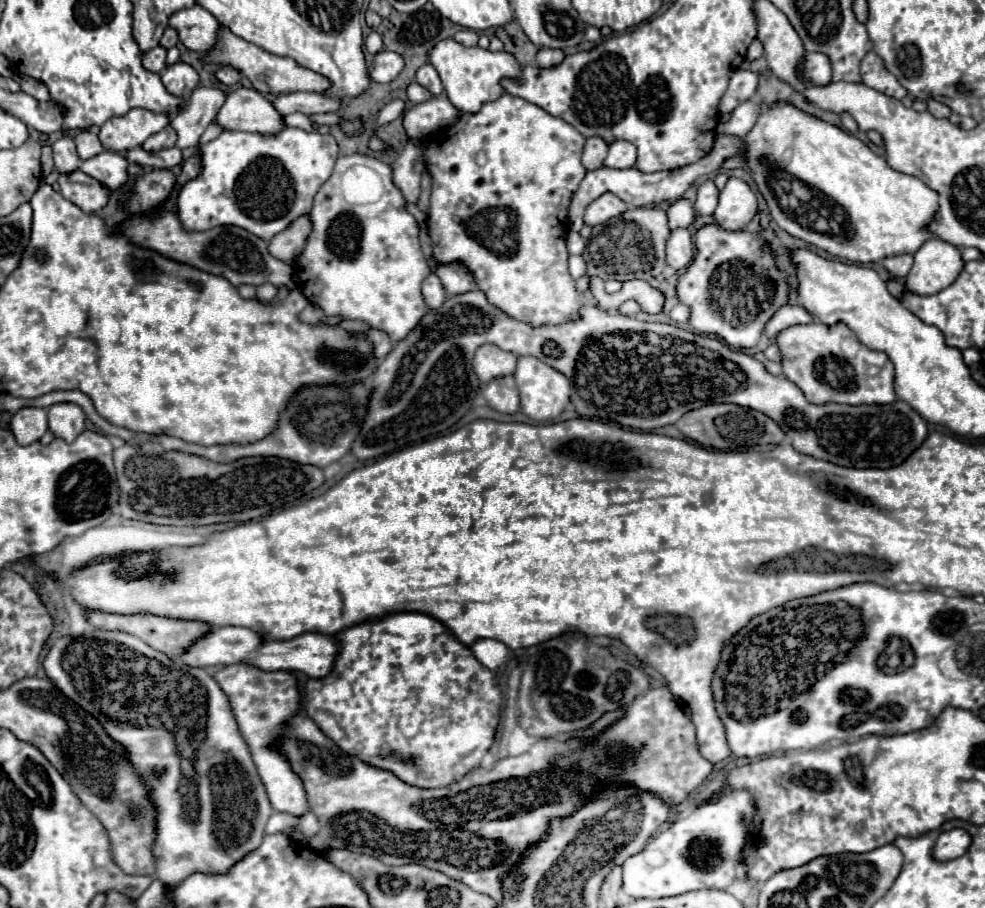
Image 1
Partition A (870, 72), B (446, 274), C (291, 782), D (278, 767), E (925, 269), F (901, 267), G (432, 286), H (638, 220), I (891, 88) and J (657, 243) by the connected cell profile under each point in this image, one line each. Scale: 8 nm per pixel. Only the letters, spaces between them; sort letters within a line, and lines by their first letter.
A I
B
C D
E
F
G
H J

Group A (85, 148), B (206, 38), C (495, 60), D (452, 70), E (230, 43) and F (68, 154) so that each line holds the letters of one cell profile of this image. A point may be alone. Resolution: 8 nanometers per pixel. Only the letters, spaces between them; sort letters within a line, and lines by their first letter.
A
B
C D
E
F

